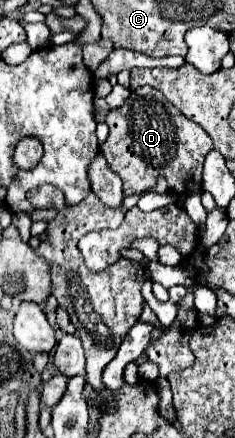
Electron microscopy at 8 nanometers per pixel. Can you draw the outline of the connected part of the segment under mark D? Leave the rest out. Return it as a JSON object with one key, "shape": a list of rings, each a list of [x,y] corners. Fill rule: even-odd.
{"shape":[[[140,87],[130,93],[122,107],[106,115],[110,135],[100,147],[108,167],[124,181],[124,193],[136,195],[150,191],[158,177],[166,177],[170,191],[184,197],[202,189],[202,163],[212,149],[206,131],[186,119],[164,95],[152,87]]]}

